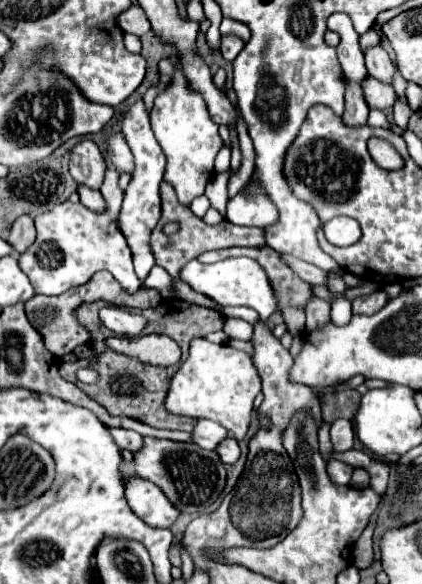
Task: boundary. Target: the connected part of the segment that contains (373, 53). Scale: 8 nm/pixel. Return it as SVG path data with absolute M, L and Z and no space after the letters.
M381 45L365 49L365 67L367 67L371 77L375 77L379 81L385 81L385 83L391 83L395 67L391 63L389 53Z

